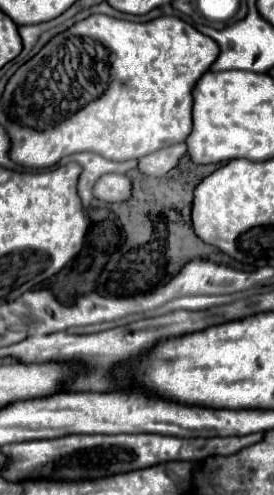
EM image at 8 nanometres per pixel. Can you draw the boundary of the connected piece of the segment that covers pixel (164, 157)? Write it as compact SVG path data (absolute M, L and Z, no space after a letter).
M172 144L138 160L138 170L148 176L164 176L186 154L186 144Z

